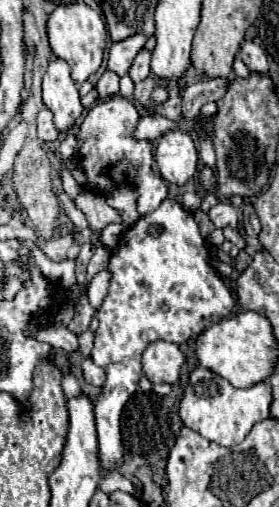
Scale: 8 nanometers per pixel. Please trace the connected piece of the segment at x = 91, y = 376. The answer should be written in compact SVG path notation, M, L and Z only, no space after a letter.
M85 358L83 364L81 364L81 368L83 368L83 376L85 376L85 380L87 380L89 384L101 386L101 384L105 382L105 370L99 368L91 358Z

